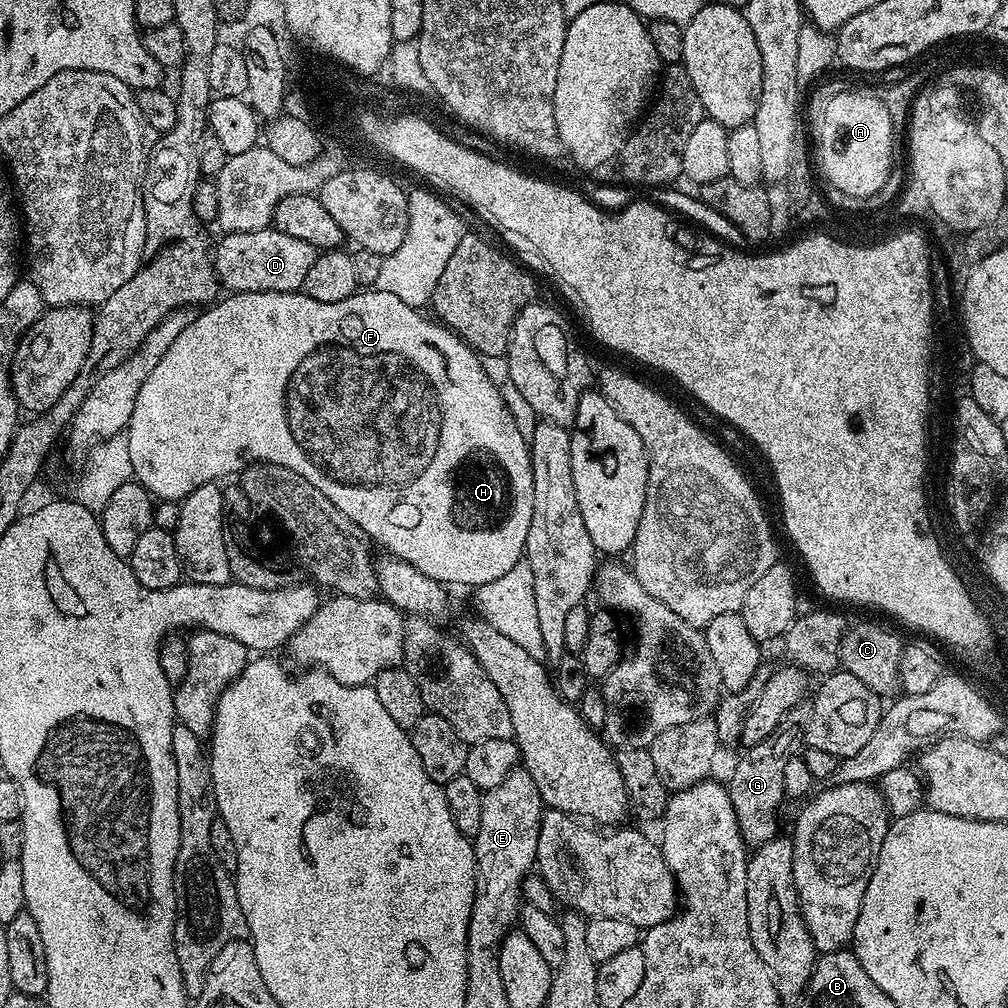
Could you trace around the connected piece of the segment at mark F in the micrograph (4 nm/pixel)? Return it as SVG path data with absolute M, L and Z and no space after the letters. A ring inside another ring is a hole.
M358 290L350 298L342 298L342 302L318 302L305 296L303 291L237 292L225 297L224 301L221 299L205 307L196 315L194 322L190 322L190 326L174 338L174 346L162 354L162 362L150 370L150 378L146 378L146 382L142 382L142 390L138 390L138 402L134 402L134 414L126 429L132 474L157 501L179 502L198 490L198 486L223 481L223 476L231 472L239 473L249 464L273 464L294 470L294 474L302 474L310 486L318 486L318 490L322 490L322 494L326 494L326 498L330 498L330 502L334 502L334 506L338 506L350 522L357 524L369 540L379 547L381 544L385 553L410 562L410 566L418 566L422 574L445 586L479 586L493 582L522 559L534 503L529 441L525 433L524 436L520 433L499 386L488 377L484 369L485 361L473 352L471 346L435 319L427 320L423 311L406 306L402 298L375 290ZM476 444L480 444L480 448L492 448L492 452L504 460L504 468L512 472L512 488L516 488L516 512L512 512L512 520L508 520L504 528L496 528L496 532L456 532L456 528L452 528L452 520L448 520L448 500L452 500L452 496L448 496L448 472L452 472L452 464L456 464L468 448L476 448Z

